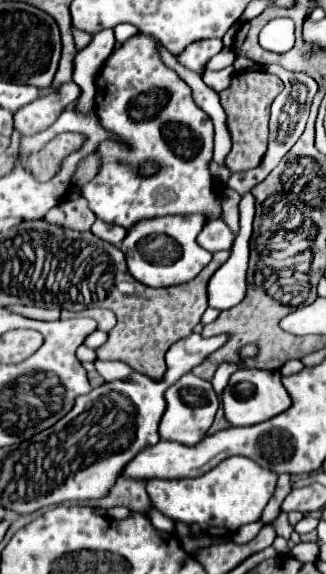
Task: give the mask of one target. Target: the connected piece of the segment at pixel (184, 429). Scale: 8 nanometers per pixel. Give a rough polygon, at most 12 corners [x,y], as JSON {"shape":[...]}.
{"shape":[[183,375],[165,391],[161,439],[199,443],[219,409],[211,383]]}

